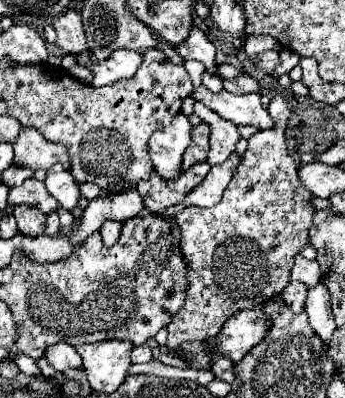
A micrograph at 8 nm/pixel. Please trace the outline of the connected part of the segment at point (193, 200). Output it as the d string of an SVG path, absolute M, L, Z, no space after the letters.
M233 153L233 155L231 155L227 161L223 161L221 165L211 167L211 171L207 173L207 177L205 177L205 181L201 183L201 187L197 187L193 193L189 193L187 199L183 201L183 205L177 205L177 207L171 207L171 209L161 211L161 217L165 217L165 219L175 217L175 215L177 215L183 207L187 207L187 205L199 205L199 207L211 207L211 205L215 205L215 203L221 199L225 187L229 185L229 179L231 179L233 173L237 171L239 163L241 163L241 155Z

